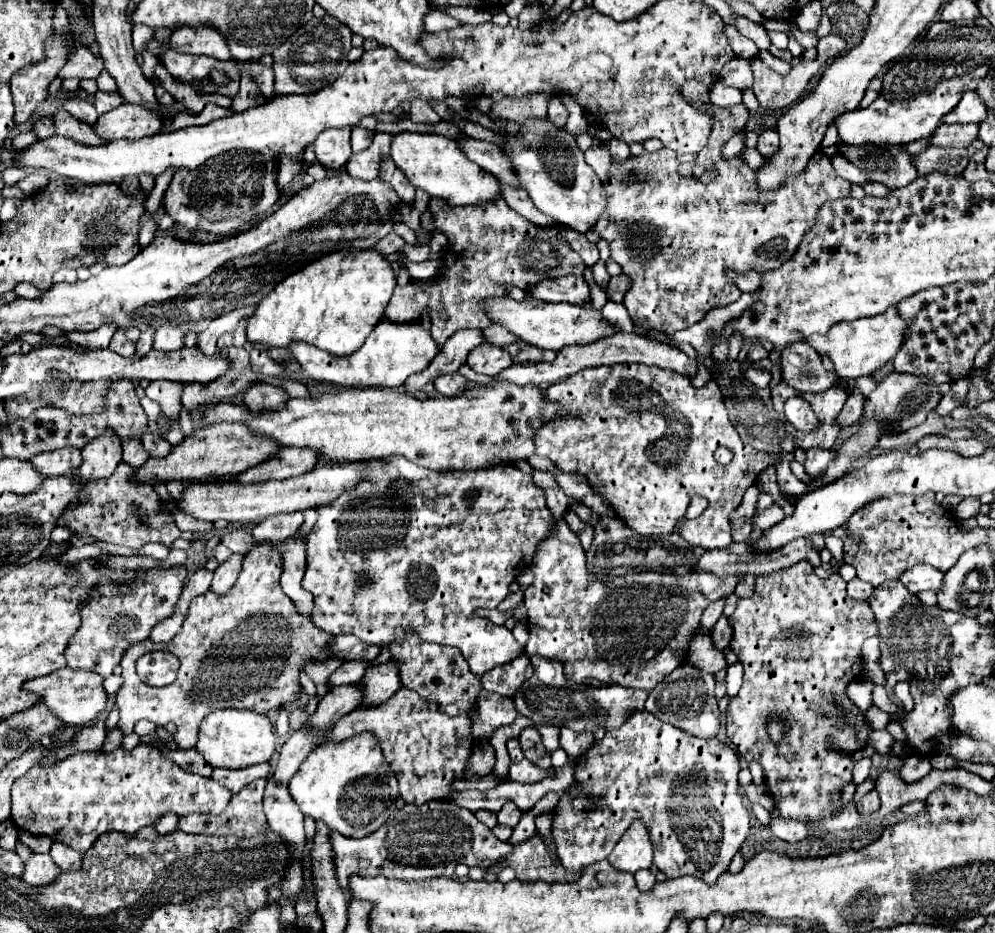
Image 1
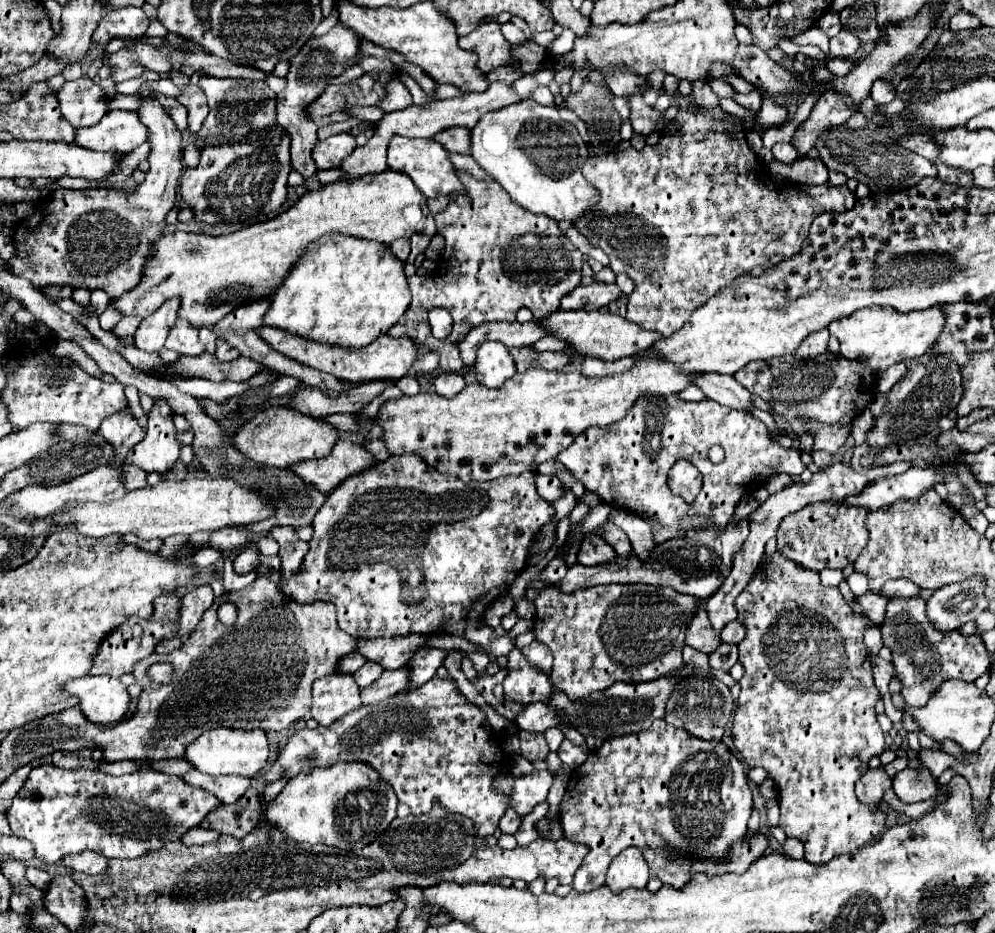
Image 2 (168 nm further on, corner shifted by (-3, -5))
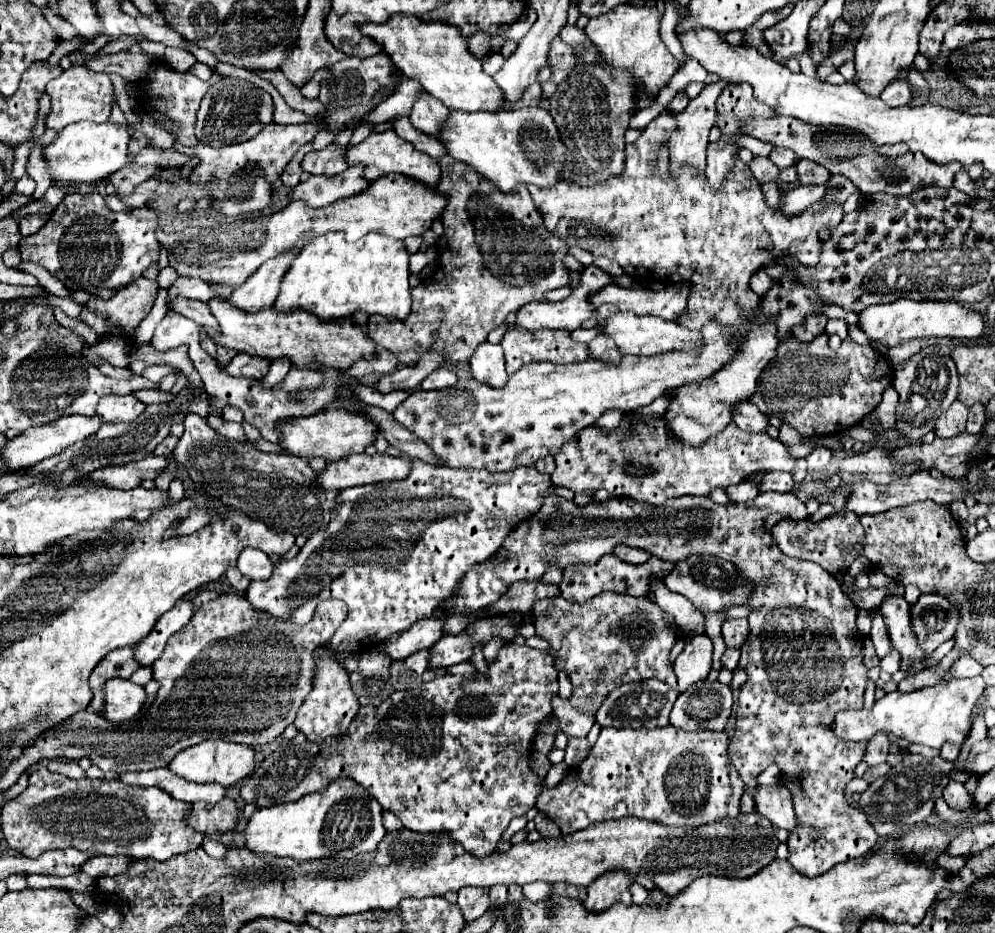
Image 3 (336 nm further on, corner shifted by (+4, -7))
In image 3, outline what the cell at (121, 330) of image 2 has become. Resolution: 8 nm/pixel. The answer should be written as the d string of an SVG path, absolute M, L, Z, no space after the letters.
M168 265L168 267L164 267L162 271L160 271L160 275L158 275L158 287L160 289L168 289L172 283L174 283L174 279L178 277L178 273Z

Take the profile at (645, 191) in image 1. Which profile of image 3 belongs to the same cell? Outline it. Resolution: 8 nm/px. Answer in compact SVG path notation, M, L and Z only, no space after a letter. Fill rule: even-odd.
M670 113L658 115L638 137L638 141L626 145L626 161L624 161L624 173L620 177L608 177L608 181L594 185L594 187L580 187L572 181L560 181L560 185L538 189L534 185L528 185L528 191L532 195L532 201L536 203L540 215L544 217L544 225L548 231L552 231L556 237L566 241L568 245L578 245L592 255L604 255L610 259L616 259L618 265L624 269L624 273L632 277L640 277L646 281L688 281L692 285L692 293L688 295L688 305L684 309L684 317L676 321L678 325L684 325L686 329L700 329L706 321L718 319L722 325L730 321L730 325L742 321L750 309L758 305L758 295L752 293L749 281L756 269L764 267L768 261L778 261L780 257L796 257L802 265L816 265L820 255L820 243L818 243L818 231L806 231L806 223L814 227L836 227L842 217L842 203L828 201L824 207L810 207L808 215L806 211L796 217L784 215L780 209L772 209L766 205L764 195L760 191L760 183L752 175L746 163L736 157L734 167L730 169L728 177L722 181L718 189L712 189L708 185L706 175L696 173L688 163L682 165L678 175L668 175L668 179L662 179L658 173L658 157L660 147L668 147L670 135L676 131L676 117ZM742 253L758 253L764 261L762 265L742 265Z

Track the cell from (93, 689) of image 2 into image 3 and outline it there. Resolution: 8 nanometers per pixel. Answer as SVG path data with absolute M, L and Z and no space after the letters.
M116 677L104 683L104 709L100 709L100 717L104 715L108 721L126 723L140 711L144 701L146 693L140 685Z

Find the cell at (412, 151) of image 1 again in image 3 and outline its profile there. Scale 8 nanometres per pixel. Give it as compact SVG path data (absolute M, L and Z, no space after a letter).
M392 129L382 131L382 133L372 133L368 139L364 139L360 145L348 149L348 163L350 165L364 165L364 177L370 181L394 171L394 173L404 173L406 177L414 177L416 181L436 187L440 183L440 165L436 159L428 157L426 153L420 153L410 141L404 141L398 137Z

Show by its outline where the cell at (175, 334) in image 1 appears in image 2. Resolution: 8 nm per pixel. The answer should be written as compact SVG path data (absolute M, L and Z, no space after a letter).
M177 319L175 325L169 329L169 337L167 337L165 347L173 349L181 355L201 355L201 353L205 353L205 347L201 345L201 341L197 337L197 329L185 319Z

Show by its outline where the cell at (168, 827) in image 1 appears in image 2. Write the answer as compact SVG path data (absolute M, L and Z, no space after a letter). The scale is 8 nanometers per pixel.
M195 827L195 831L189 831L183 837L185 845L205 845L205 843L215 843L219 839L217 831L205 831L201 827Z

